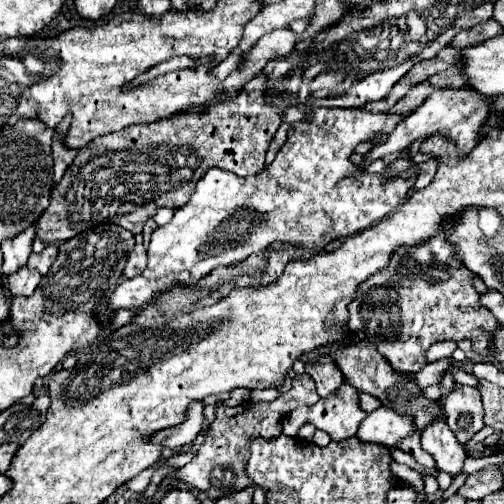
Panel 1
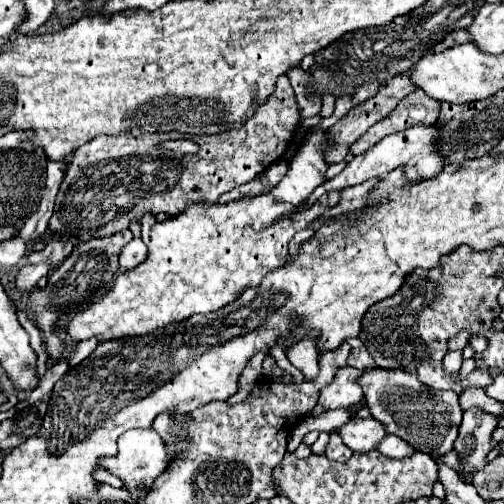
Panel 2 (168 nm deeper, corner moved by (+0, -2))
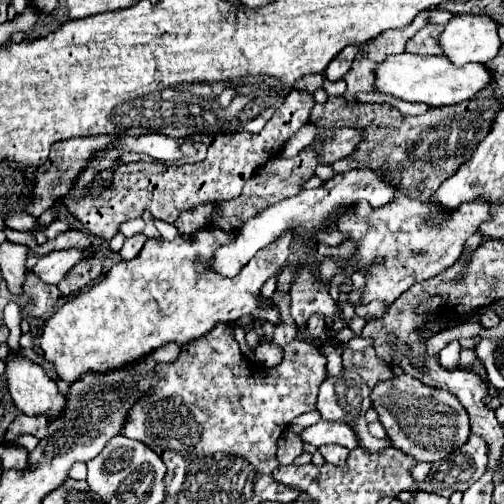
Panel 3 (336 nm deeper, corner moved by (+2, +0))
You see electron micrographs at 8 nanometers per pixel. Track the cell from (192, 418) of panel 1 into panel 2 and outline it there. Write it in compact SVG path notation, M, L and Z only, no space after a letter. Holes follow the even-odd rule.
M150 428L124 432L124 434L118 438L118 454L116 454L116 458L104 458L104 460L100 462L100 466L102 466L104 470L110 470L112 474L124 478L126 488L130 490L130 494L132 494L132 498L134 498L136 502L142 500L142 498L148 494L148 490L150 490L154 478L156 478L160 472L164 472L164 468L166 468L168 464L170 464L170 458L168 458L164 440L162 440L154 430L150 430Z

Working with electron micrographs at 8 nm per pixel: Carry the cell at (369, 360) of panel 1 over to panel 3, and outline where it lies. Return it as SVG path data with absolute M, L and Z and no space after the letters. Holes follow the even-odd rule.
M406 374L380 382L372 390L372 406L376 408L388 438L392 438L394 448L406 452L406 456L414 456L416 462L438 462L470 438L468 412L458 398L446 390L430 388Z

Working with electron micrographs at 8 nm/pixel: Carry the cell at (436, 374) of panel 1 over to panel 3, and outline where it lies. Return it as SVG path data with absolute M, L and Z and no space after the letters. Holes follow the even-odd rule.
M452 340L440 352L440 366L446 370L454 370L454 366L458 364L458 358L460 358L460 344Z

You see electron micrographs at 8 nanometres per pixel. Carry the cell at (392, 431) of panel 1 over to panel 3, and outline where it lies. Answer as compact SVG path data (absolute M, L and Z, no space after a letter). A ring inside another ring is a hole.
M324 420L302 430L300 438L304 444L312 444L312 446L340 444L348 450L354 450L358 446L356 432L348 424L334 424L334 422L324 422Z

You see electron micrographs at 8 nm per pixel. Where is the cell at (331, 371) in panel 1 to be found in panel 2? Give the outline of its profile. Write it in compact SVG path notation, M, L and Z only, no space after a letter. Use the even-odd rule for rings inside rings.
M344 366L344 368L336 370L334 380L320 392L318 404L322 404L328 410L334 410L334 408L356 410L356 406L364 398L362 388L356 382L360 374L362 372L356 370L356 368L352 368L352 366Z

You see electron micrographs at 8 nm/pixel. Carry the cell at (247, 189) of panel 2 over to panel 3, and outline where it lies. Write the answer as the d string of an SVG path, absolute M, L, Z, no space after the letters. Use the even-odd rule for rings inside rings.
M198 204L198 208L190 208L182 216L178 216L174 226L178 228L180 234L184 232L194 234L196 230L204 228L212 220L212 210L214 210L214 204Z

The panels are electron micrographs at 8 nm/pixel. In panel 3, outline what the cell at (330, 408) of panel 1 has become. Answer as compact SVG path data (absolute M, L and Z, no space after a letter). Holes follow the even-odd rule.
M322 446L318 450L324 456L324 460L330 462L330 464L336 464L336 466L346 464L346 458L348 458L348 450L346 448L340 448L340 446Z

